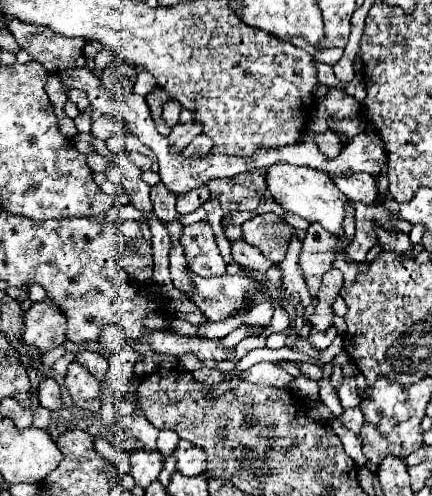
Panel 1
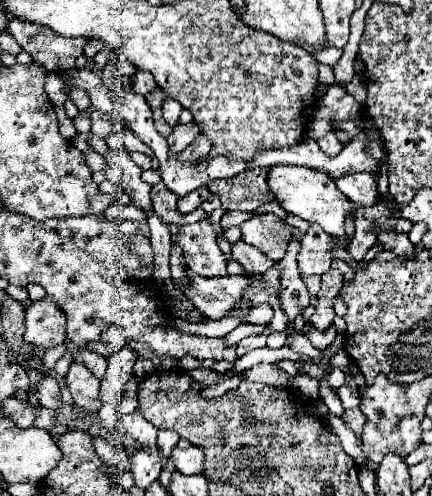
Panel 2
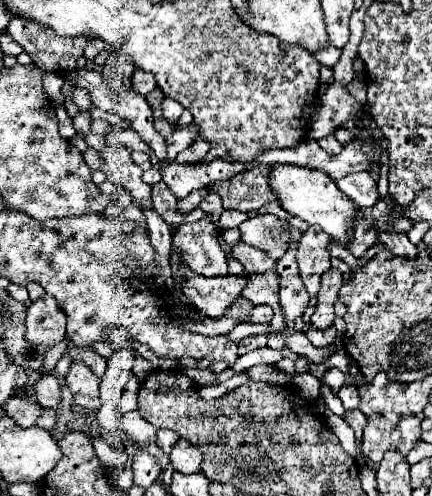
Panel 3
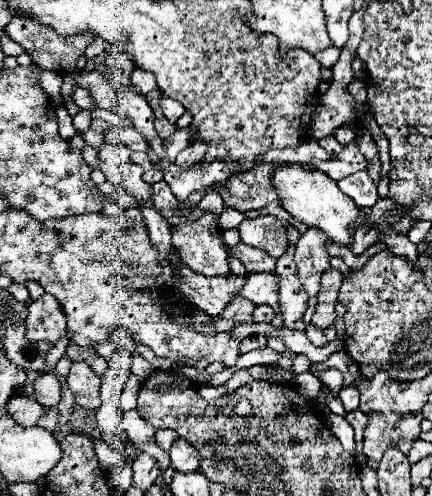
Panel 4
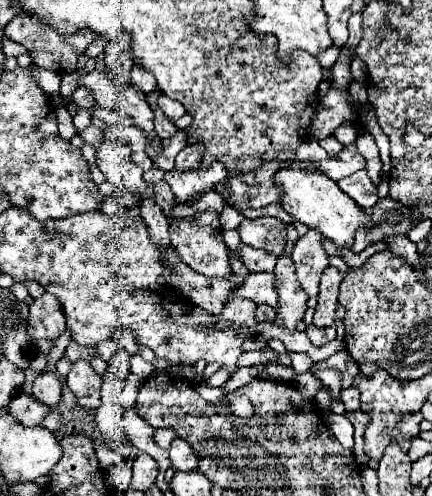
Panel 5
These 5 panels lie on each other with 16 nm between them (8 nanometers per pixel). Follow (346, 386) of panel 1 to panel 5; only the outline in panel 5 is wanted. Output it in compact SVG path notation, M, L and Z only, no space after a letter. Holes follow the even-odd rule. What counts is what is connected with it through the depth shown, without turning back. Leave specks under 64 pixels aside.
M354 386L342 390L342 392L340 392L340 400L342 400L346 412L358 410L358 408L360 408L360 392L358 392Z

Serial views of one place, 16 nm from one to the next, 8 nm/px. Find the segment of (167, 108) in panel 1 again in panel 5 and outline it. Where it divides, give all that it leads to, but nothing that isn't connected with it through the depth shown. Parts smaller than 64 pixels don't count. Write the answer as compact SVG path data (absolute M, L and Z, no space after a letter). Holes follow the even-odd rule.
M160 96L160 108L162 108L162 112L166 114L166 118L170 120L170 122L176 122L180 116L184 116L184 106L178 102L178 100L172 100L172 98L168 98L168 96Z

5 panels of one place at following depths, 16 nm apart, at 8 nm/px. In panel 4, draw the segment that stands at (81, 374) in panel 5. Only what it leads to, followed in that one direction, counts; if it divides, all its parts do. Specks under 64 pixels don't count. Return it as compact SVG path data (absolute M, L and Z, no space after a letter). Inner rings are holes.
M72 362L66 384L72 390L76 404L88 410L100 408L100 378L86 362Z

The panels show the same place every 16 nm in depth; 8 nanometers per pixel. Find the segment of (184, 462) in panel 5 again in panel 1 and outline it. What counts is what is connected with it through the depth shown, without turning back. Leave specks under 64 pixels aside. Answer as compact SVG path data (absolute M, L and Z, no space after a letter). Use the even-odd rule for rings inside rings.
M180 440L180 446L174 452L176 458L176 468L184 474L184 476L198 476L198 474L206 474L206 452L186 440Z

